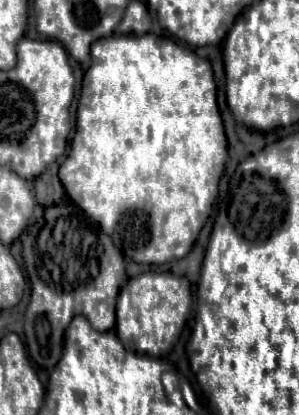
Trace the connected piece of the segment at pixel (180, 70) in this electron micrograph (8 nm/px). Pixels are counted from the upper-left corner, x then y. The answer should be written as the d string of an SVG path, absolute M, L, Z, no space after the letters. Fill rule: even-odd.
M122 34L118 38L112 36L112 38L98 40L92 46L92 62L96 64L92 64L90 70L86 70L84 80L82 80L88 84L82 90L82 96L78 102L78 130L72 140L70 156L60 166L58 176L68 196L88 214L88 218L92 218L94 222L102 226L102 230L112 238L114 246L126 258L132 258L138 264L166 264L174 258L184 258L190 252L194 240L198 238L204 222L210 216L212 202L218 196L218 182L224 172L224 164L228 160L228 141L224 134L220 112L218 112L219 105L216 100L216 84L214 84L212 66L208 60L196 56L188 48L180 48L172 40L156 36L156 34L144 34L144 36Z

